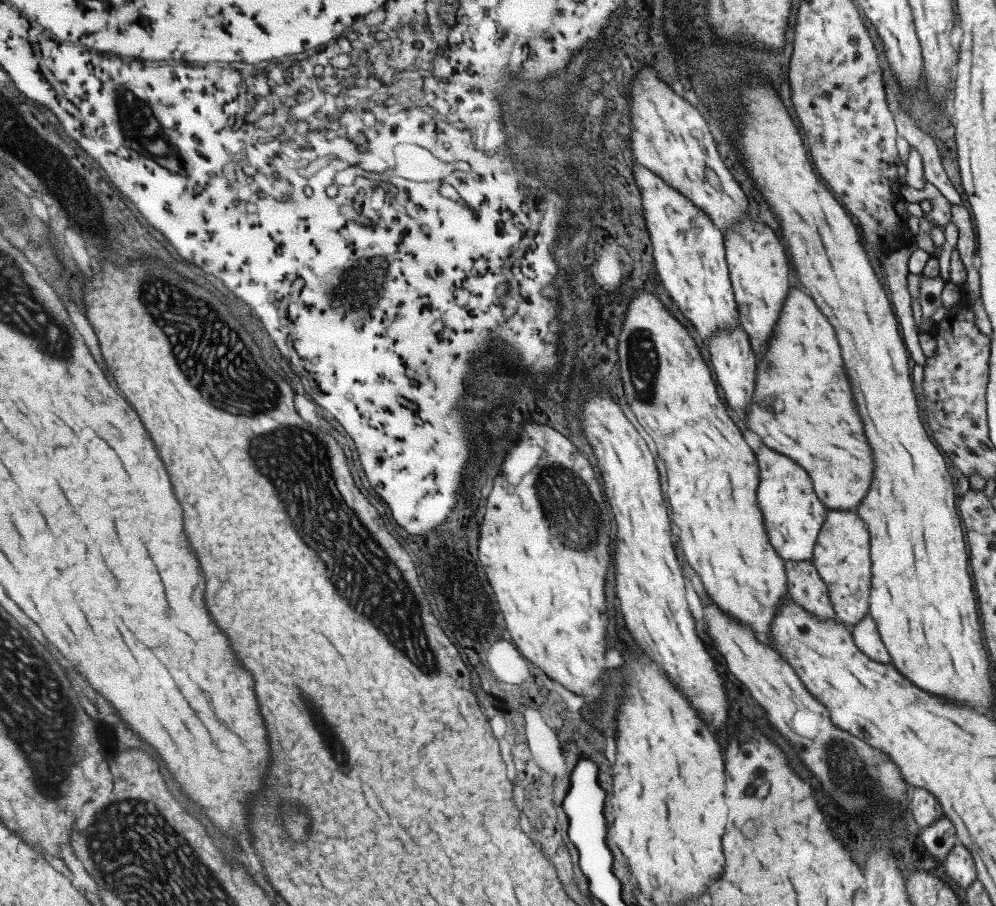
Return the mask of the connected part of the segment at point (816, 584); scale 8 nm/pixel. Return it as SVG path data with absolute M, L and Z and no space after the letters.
M809 560L783 561L786 576L786 592L803 610L818 619L841 620L833 612L825 583Z

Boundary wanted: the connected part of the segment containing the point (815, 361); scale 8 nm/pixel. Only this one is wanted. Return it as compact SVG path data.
M797 286L791 287L791 291L786 294L782 306L781 314L778 315L775 326L773 327L772 335L766 342L764 355L760 359L756 358L757 378L755 378L755 384L750 398L750 402L752 403L748 404L743 422L746 424L748 430L752 430L761 438L763 445L788 456L790 459L793 459L793 462L796 462L805 470L812 482L812 489L816 497L827 510L855 510L859 501L865 496L866 490L869 488L870 478L872 477L872 454L870 454L870 448L865 440L864 434L862 434L861 419L856 411L856 406L850 393L850 386L847 383L847 376L844 371L843 361L833 327L828 323L828 320L821 314L819 309L817 309L813 299L806 292L805 294L799 292Z

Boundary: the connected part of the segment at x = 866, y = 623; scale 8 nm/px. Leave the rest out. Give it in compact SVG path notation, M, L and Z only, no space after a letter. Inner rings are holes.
M867 614L850 626L850 633L855 646L872 661L889 663L891 657L881 642L875 621Z

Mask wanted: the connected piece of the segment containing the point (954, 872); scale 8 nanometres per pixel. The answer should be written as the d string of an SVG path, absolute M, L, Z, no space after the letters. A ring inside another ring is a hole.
M958 842L955 843L945 856L945 874L965 890L976 878L974 863L970 852Z

